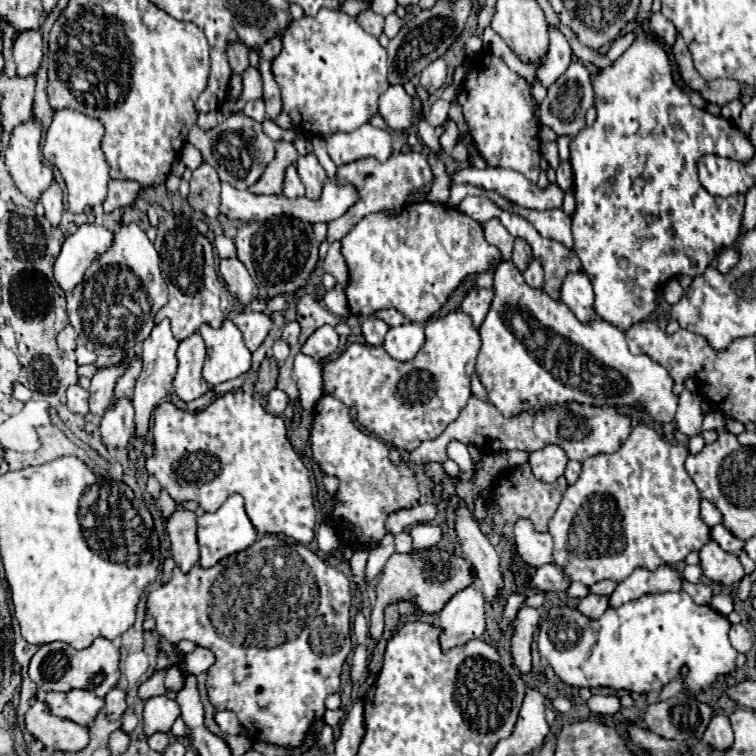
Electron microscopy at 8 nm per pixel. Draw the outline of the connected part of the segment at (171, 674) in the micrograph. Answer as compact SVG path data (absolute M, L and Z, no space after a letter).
M172 663L172 665L166 669L166 677L164 677L164 685L166 685L166 689L180 691L180 689L182 689L182 685L184 685L182 681L184 681L184 677L182 677L180 667Z

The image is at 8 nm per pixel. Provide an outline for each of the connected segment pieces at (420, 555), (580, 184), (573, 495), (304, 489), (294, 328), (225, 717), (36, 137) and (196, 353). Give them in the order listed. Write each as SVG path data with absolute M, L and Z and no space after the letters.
M430 547L426 551L410 551L410 553L392 553L386 561L382 575L376 583L376 603L370 619L370 635L372 639L380 639L384 631L384 607L394 601L412 601L424 613L438 613L458 591L466 589L474 581L472 565L464 557L450 555L444 549Z
M636 39L622 57L618 57L612 67L602 69L596 79L594 79L594 93L596 93L596 111L598 111L598 119L592 127L584 127L572 141L570 147L570 163L574 169L574 195L576 195L576 211L572 215L572 237L574 237L574 253L578 255L580 263L582 263L582 271L586 271L586 275L592 281L594 287L594 311L598 317L602 317L604 321L612 323L614 327L620 327L620 331L628 331L630 325L644 321L656 307L656 299L658 299L658 291L662 289L662 285L666 285L670 279L680 277L680 275L688 275L688 277L696 277L702 275L704 269L716 259L716 255L730 247L738 233L740 233L740 221L742 221L742 211L744 211L744 195L730 195L730 197L712 197L702 183L698 181L698 171L696 171L696 161L706 155L706 153L714 153L720 157L730 157L730 159L738 159L738 161L748 161L754 155L754 147L750 145L748 137L744 133L740 133L728 119L724 117L716 117L710 115L704 109L696 109L690 103L690 97L676 87L674 79L672 79L672 67L670 67L670 59L666 55L666 51L662 47L658 47L656 43L650 41L640 41Z
M638 425L632 429L630 437L624 441L624 445L612 453L612 455L596 455L596 457L590 457L584 461L582 465L582 475L580 479L570 485L556 509L556 513L552 515L552 519L548 521L548 533L552 535L554 539L554 553L552 553L552 563L556 567L560 567L566 575L568 575L568 581L580 581L584 585L594 585L602 579L612 579L616 583L624 581L636 567L644 567L648 571L656 571L660 565L676 565L680 561L684 561L684 557L690 553L690 551L700 551L708 541L710 541L710 527L700 519L700 513L698 513L698 491L696 491L696 485L692 483L690 475L686 473L684 469L684 461L688 457L688 449L680 443L670 443L666 439L662 439L652 427L646 427L646 425Z
M228 391L198 413L160 401L154 411L152 439L154 453L146 459L146 473L154 475L178 505L196 501L212 513L230 495L240 493L258 533L282 533L304 545L314 539L316 509L310 471L286 437L284 419L266 411L254 393Z
M290 321L290 323L284 325L280 337L292 347L292 345L298 343L298 335L300 335L300 325L298 325L298 321Z
M216 711L216 723L220 727L222 733L228 733L228 735L238 735L242 733L242 727L238 723L238 717L234 711Z
M30 119L16 127L6 149L6 167L14 185L32 201L36 201L52 183L52 167L42 163L40 123Z
M192 333L188 339L180 341L176 351L178 373L174 379L174 391L186 403L204 395L210 389L210 385L204 383L202 377L204 357L206 357L206 345L198 333Z

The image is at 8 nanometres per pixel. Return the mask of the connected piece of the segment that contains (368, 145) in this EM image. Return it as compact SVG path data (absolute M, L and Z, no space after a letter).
M364 123L352 133L332 133L326 135L328 155L336 165L344 165L362 157L376 157L386 161L392 153L392 137L388 131Z

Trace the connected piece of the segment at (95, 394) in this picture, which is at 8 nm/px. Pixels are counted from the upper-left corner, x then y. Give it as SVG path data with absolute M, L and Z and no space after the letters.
M114 365L110 369L98 369L96 375L92 377L92 383L88 389L88 393L90 393L88 403L90 403L90 411L94 413L94 417L100 419L106 413L106 409L110 407L114 383L122 373L124 373L124 367Z

